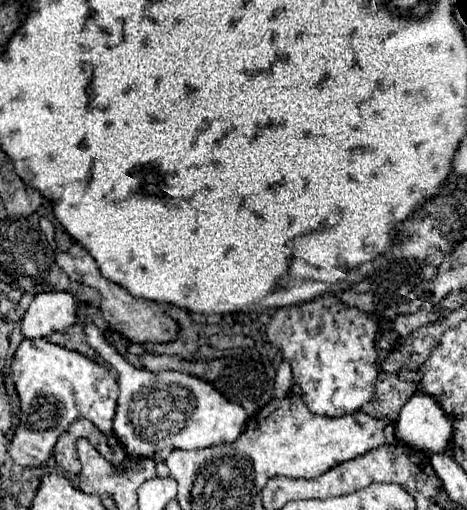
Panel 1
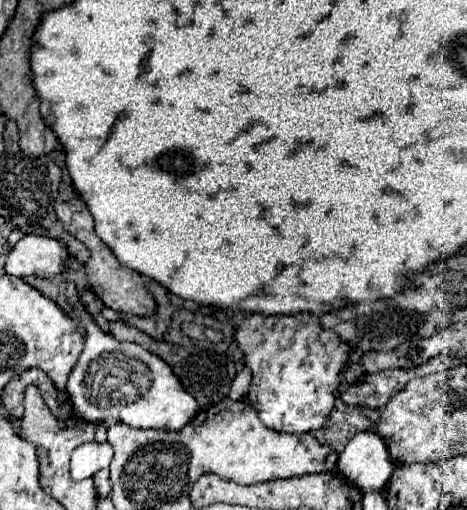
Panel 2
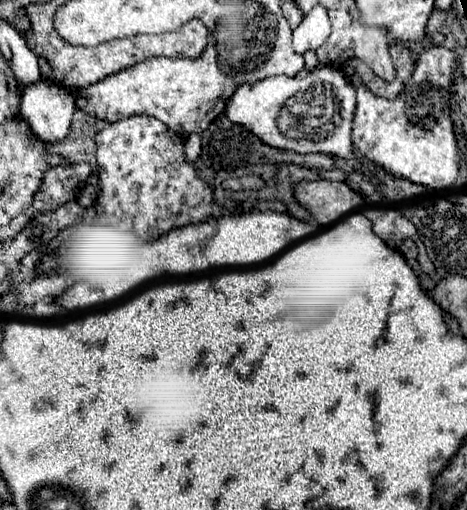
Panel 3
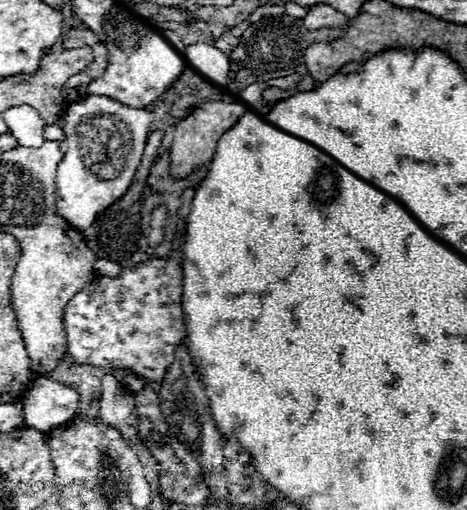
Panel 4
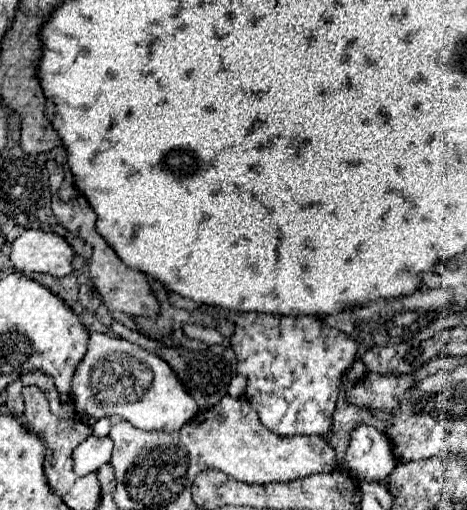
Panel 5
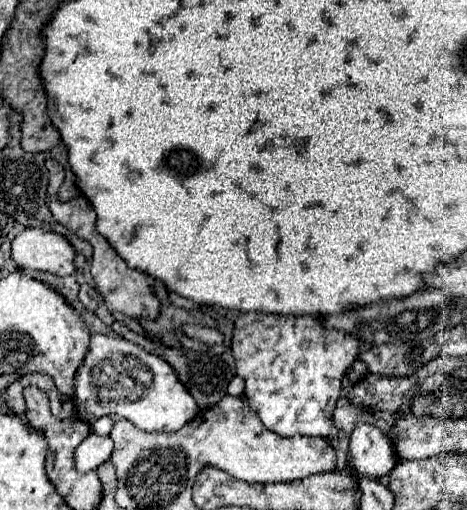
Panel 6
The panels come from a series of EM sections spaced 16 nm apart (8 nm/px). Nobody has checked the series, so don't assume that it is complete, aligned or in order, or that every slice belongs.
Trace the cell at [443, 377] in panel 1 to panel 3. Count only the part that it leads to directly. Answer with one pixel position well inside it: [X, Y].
[7, 163]

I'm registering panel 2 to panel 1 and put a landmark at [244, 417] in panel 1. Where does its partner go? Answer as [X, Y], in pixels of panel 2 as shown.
[194, 409]

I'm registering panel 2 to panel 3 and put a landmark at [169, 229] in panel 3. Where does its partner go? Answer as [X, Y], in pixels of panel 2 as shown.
[286, 317]

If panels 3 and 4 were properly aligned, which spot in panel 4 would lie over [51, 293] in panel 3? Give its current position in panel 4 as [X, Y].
[216, 437]

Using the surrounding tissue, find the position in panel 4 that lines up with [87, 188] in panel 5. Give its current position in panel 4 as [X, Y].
[278, 113]

